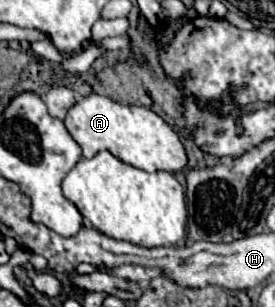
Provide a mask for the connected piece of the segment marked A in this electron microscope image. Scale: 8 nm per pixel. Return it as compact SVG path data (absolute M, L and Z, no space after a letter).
M90 94L68 110L64 120L72 138L80 144L84 158L108 150L122 162L146 172L182 172L188 166L188 156L180 136L156 112L140 106L124 106L106 96Z

